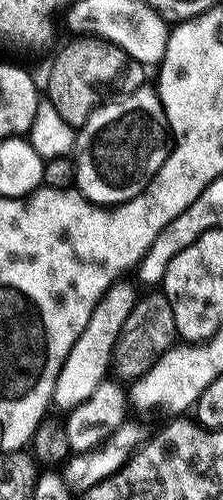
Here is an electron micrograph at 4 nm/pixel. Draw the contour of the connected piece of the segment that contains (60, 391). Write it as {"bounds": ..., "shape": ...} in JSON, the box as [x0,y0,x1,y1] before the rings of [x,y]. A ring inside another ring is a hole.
{"bounds":[53,281,137,412],"shape":[[[122,281],[112,282],[111,286],[99,297],[99,302],[93,308],[85,328],[77,336],[69,356],[65,356],[65,364],[55,381],[53,397],[54,403],[59,404],[63,412],[69,412],[73,407],[82,404],[94,392],[97,384],[108,377],[115,353],[115,341],[125,320],[129,320],[129,312],[133,312],[137,297],[137,291],[129,283]]]}

